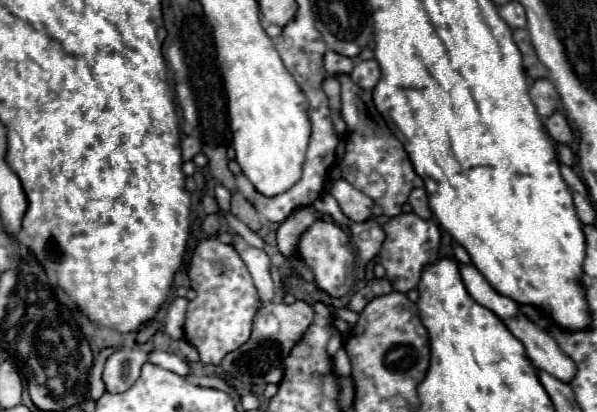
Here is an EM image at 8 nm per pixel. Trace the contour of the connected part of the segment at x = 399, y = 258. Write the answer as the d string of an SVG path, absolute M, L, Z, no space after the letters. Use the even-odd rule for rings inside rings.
M401 213L401 215L389 219L383 225L383 231L385 231L385 243L379 253L379 263L385 267L387 279L391 281L393 291L407 293L417 287L423 265L435 263L439 257L439 241L441 241L439 225L433 219L425 221L425 219L417 217L415 213ZM429 229L431 229L431 235L429 235Z

